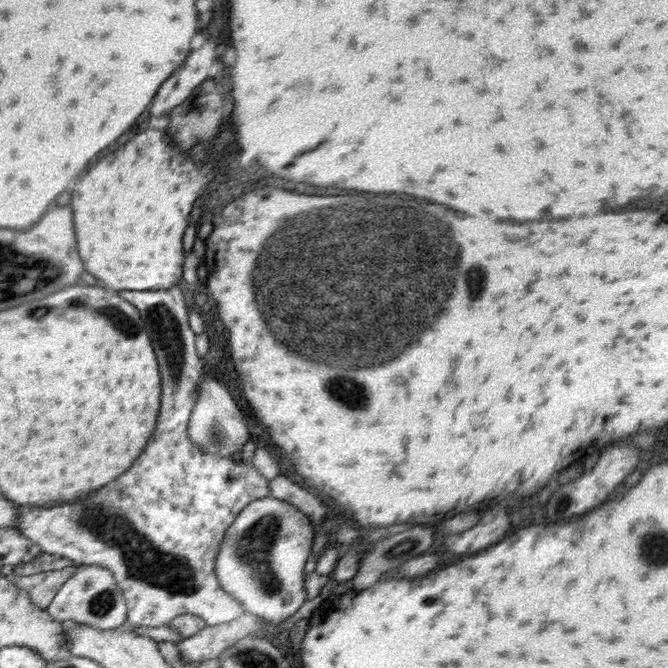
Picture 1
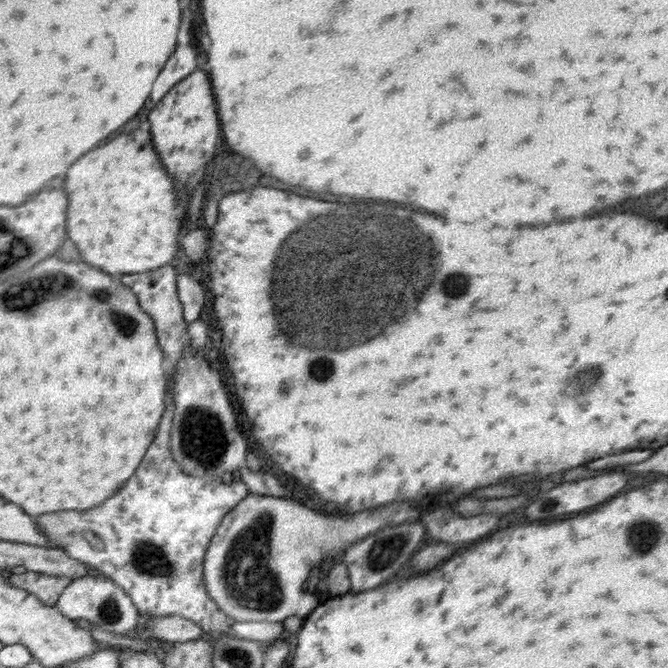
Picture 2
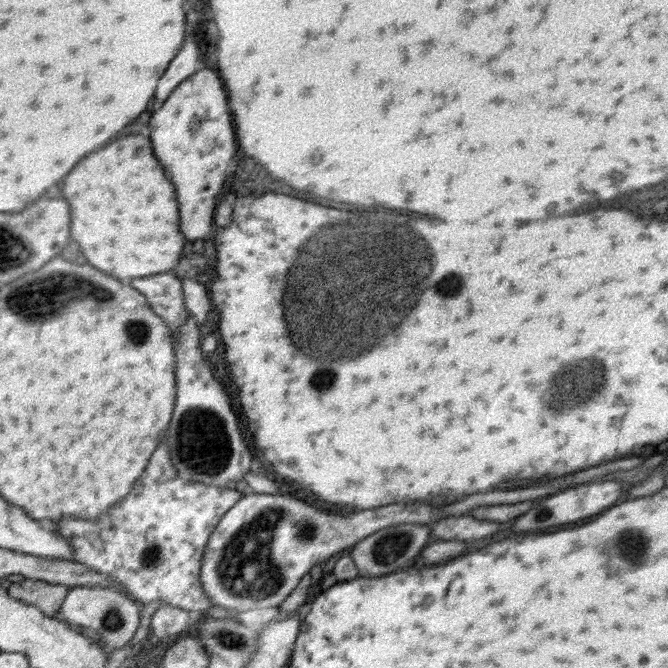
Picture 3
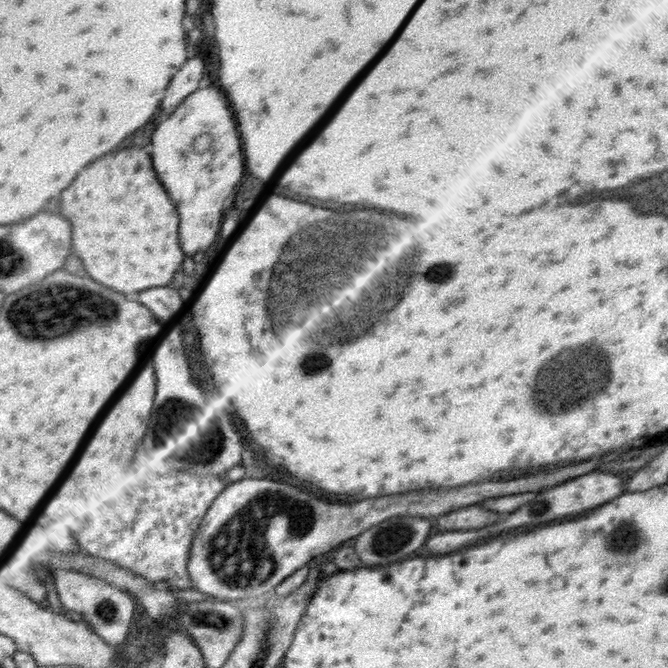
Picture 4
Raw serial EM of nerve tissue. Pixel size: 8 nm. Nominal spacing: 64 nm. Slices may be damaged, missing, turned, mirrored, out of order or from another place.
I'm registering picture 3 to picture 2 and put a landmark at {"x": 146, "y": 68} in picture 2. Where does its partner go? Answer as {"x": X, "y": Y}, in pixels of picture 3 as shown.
{"x": 149, "y": 71}

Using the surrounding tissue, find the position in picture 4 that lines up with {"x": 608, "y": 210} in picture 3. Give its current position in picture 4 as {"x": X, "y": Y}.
{"x": 608, "y": 199}

